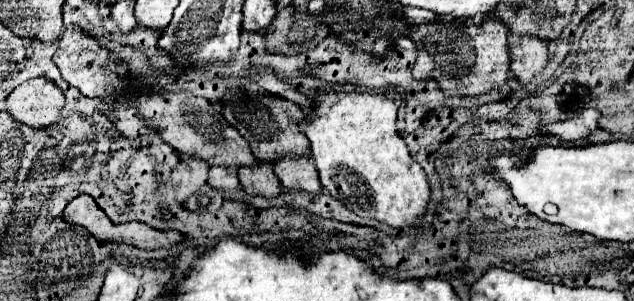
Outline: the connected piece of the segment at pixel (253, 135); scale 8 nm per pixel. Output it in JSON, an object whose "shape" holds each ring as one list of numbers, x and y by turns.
{"shape":[[236,90,234,94,232,92,224,94,220,98,220,102,222,102,224,120,230,126,234,126,248,140,256,160,274,162,286,154,310,156,310,142,298,130,300,122,304,122,304,118,306,118,306,114,298,108,298,104,284,100,284,98,278,98,278,96,272,96,272,94,244,92,244,90]]}

